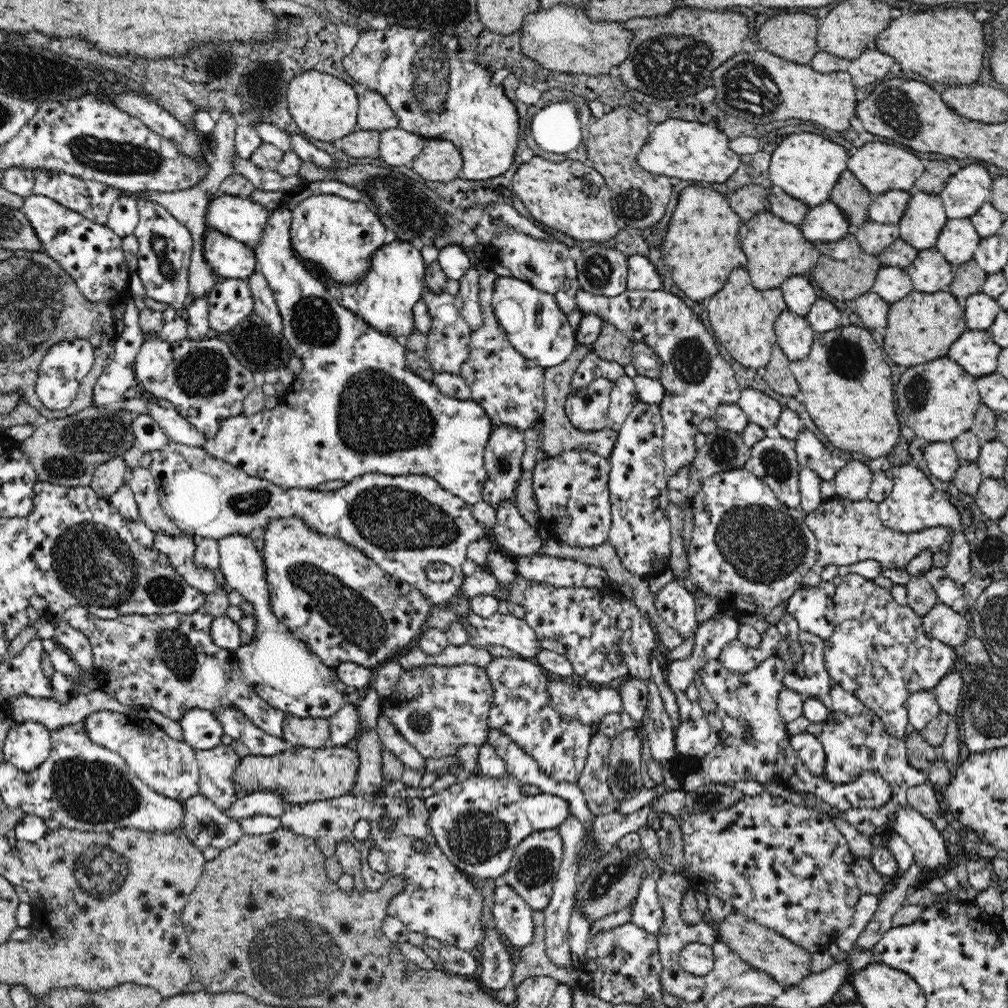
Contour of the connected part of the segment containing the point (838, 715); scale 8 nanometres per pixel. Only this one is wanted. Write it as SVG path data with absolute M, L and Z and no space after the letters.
M866 710L861 715L853 717L844 713L832 711L823 720L823 731L818 736L822 743L824 758L824 776L830 782L842 784L850 782L862 772L862 770L876 770L891 786L891 799L878 808L850 808L844 812L847 821L856 826L863 819L869 819L877 827L888 822L890 814L896 812L898 806L906 806L907 790L916 784L928 782L925 771L910 766L908 751L904 739L890 734L876 713Z

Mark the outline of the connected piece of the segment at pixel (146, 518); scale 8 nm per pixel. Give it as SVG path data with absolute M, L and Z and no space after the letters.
M138 467L138 470L132 474L129 488L136 499L141 521L154 531L154 534L162 533L170 537L184 535L196 542L196 535L176 526L164 512L159 501L155 479L147 468Z

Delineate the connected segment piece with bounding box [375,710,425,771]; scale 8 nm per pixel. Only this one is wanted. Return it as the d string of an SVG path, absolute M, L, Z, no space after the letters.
M378 710L376 733L379 734L385 750L396 755L405 767L424 771L424 757L404 738L400 731L389 721L383 710Z

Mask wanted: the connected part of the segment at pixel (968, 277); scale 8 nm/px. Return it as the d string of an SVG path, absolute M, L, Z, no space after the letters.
M974 258L958 265L954 271L954 280L949 284L947 290L960 302L963 303L967 296L982 293L982 287L988 274L980 268Z

